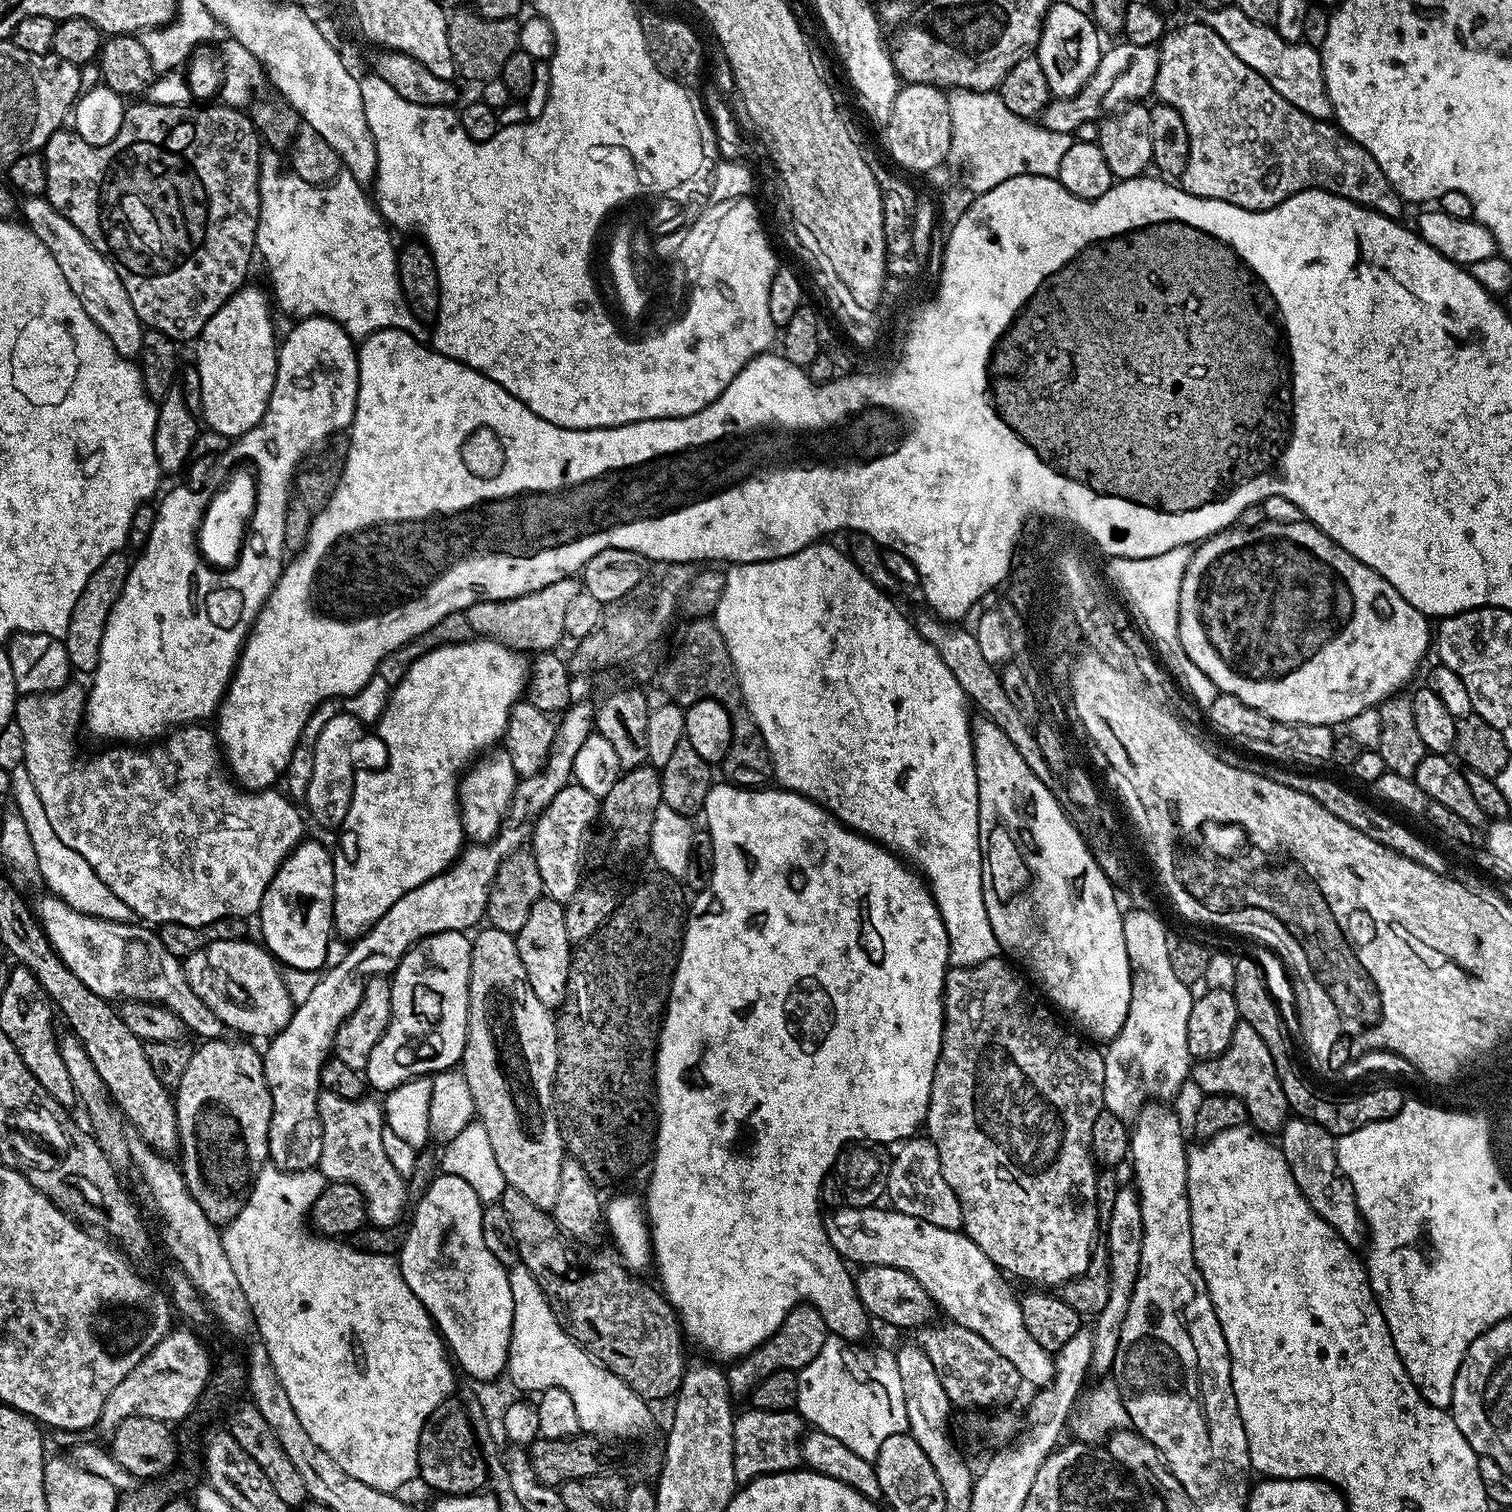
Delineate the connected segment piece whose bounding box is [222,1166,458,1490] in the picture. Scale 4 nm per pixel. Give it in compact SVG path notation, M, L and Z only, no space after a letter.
M266 1166L253 1180L248 1198L240 1207L240 1213L223 1225L222 1246L226 1250L226 1258L230 1258L230 1266L238 1274L238 1286L242 1286L246 1302L250 1302L250 1310L256 1320L256 1331L264 1340L266 1350L270 1354L270 1362L274 1362L278 1378L282 1378L282 1386L286 1386L286 1394L290 1394L294 1414L298 1414L302 1426L306 1426L310 1438L314 1438L317 1446L326 1450L326 1454L330 1454L330 1458L334 1458L334 1462L338 1462L338 1466L342 1466L342 1470L346 1470L350 1478L366 1482L366 1486L374 1486L381 1490L400 1490L396 1488L417 1479L416 1459L422 1426L428 1421L431 1412L453 1395L458 1384L457 1373L454 1371L454 1364L444 1339L436 1331L436 1325L422 1306L422 1302L418 1302L414 1290L406 1286L406 1278L402 1278L400 1265L393 1257L391 1260L390 1257L379 1256L376 1252L359 1252L358 1249L344 1244L348 1242L343 1239L319 1235L306 1226L310 1202L316 1200L318 1194L322 1194L325 1183L319 1167L307 1168L301 1172L286 1172L283 1168Z

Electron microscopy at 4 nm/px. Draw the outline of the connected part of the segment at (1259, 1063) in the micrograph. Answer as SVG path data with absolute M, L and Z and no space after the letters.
M1239 1023L1234 1030L1234 1038L1230 1038L1230 1046L1222 1050L1209 1060L1197 1060L1190 1068L1191 1083L1196 1083L1201 1088L1201 1093L1213 1096L1233 1096L1238 1098L1246 1106L1251 1127L1261 1134L1276 1134L1284 1127L1284 1123L1290 1118L1289 1097L1283 1092L1283 1081L1278 1076L1276 1063L1270 1051L1266 1050L1266 1042L1262 1042L1260 1035L1254 1030L1254 1026Z

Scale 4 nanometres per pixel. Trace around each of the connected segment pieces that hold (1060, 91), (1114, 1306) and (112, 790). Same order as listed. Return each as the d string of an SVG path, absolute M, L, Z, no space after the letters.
M1053 3L1049 7L1044 28L1040 32L1040 42L1034 54L1042 62L1042 70L1046 73L1049 93L1056 98L1067 98L1078 94L1082 86L1092 77L1100 61L1102 43L1101 33L1091 15L1072 4Z
M1128 1186L1128 1188L1118 1189L1116 1197L1112 1200L1112 1209L1108 1212L1108 1235L1106 1235L1109 1250L1109 1298L1106 1301L1106 1306L1103 1306L1101 1312L1094 1316L1096 1325L1092 1324L1090 1328L1093 1336L1091 1364L1093 1373L1107 1373L1116 1357L1122 1322L1126 1318L1126 1310L1130 1306L1130 1298L1136 1285L1136 1279L1140 1276L1143 1233L1144 1223L1142 1222L1140 1197L1137 1196L1135 1187Z
M75 682L65 684L56 692L21 695L16 702L14 723L18 726L18 730L22 730L22 742L26 742L23 765L26 770L30 770L30 778L34 778L34 790L43 793L45 790L47 792L48 788L49 793L42 795L42 806L46 806L46 818L50 818L50 822L54 826L54 834L58 834L58 838L62 838L62 842L66 842L66 846L70 846L70 850L78 850L78 854L82 854L82 858L86 858L86 862L90 862L94 874L98 874L98 878L102 878L105 886L114 894L118 894L118 898L122 898L122 902L126 902L126 906L130 906L133 914L137 917L141 916L144 919L141 921L147 922L149 925L181 924L197 928L203 924L212 924L216 920L227 920L230 916L248 918L251 912L252 915L259 913L262 894L268 889L268 883L272 881L284 859L306 836L304 833L305 817L302 812L302 817L300 817L299 810L291 804L293 801L283 791L281 791L282 793L276 792L275 787L263 790L241 790L226 767L226 756L215 731L200 722L171 729L159 742L145 747L148 748L145 752L139 752L136 749L139 747L136 746L105 747L108 749L100 756L104 768L100 768L98 761L88 760L84 764L84 780L88 784L83 784L80 780L72 780L79 774L80 768L74 761L68 760L68 747L75 742L76 735L82 732L85 703L85 689L83 687L80 689Z

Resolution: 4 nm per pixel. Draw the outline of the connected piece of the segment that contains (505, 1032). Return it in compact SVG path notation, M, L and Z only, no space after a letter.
M491 926L481 927L475 935L471 937L468 1041L462 1061L466 1086L470 1086L479 1123L484 1124L486 1134L490 1134L490 1147L494 1150L498 1170L504 1175L505 1185L526 1194L534 1206L551 1210L558 1202L562 1162L566 1159L564 1135L560 1132L554 1103L558 1059L556 1022L553 1013L538 1002L530 978L526 978L526 966L522 966L515 935Z

